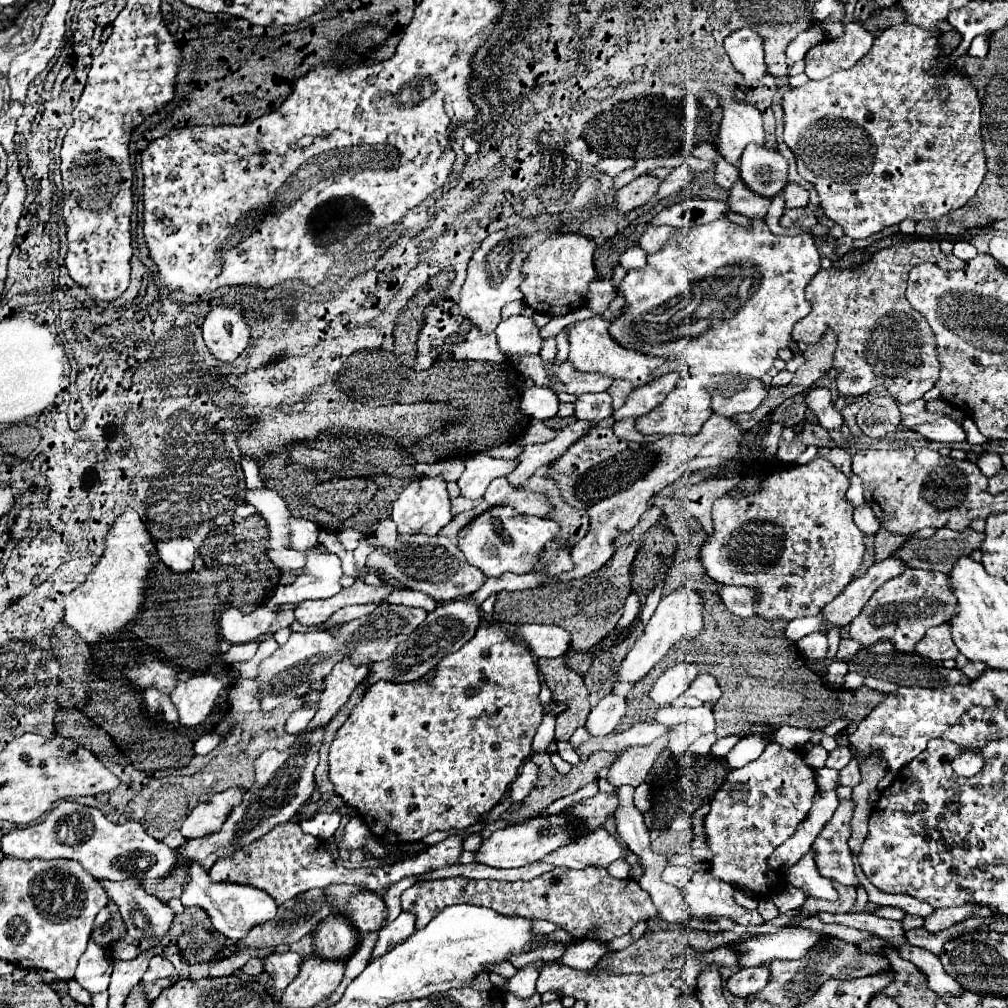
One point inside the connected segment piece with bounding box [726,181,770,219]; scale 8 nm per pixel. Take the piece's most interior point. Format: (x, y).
(739, 200)

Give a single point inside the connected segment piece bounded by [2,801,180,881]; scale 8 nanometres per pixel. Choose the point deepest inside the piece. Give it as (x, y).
(114, 851)

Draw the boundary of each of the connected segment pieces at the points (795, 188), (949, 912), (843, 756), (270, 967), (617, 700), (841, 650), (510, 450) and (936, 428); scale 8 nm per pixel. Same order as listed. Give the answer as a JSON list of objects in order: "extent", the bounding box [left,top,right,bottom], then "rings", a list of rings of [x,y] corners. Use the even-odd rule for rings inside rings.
[{"extent":[784,183,808,209],"rings":[[[788,183],[784,189],[784,203],[786,203],[786,209],[806,207],[808,205],[808,191],[804,187],[800,187],[798,183]]]},{"extent":[924,905,978,933],"rings":[[[962,905],[962,907],[934,909],[928,917],[924,917],[924,929],[928,929],[930,933],[944,931],[944,929],[960,923],[964,917],[968,917],[976,909],[978,909],[978,905]]]},{"extent":[826,747,852,769],"rings":[[[836,747],[834,751],[828,753],[826,767],[830,767],[830,769],[842,769],[844,765],[848,765],[850,759],[852,759],[852,751],[848,747]]]},{"extent":[262,953,302,991],"rings":[[[270,953],[268,957],[262,959],[264,971],[274,979],[274,987],[278,991],[284,991],[288,987],[288,981],[292,981],[296,977],[296,973],[300,971],[300,961],[302,957],[298,953]]]},{"extent":[584,693,626,737],"rings":[[[610,693],[590,711],[584,727],[592,735],[598,735],[598,737],[608,735],[616,729],[616,725],[620,724],[624,711],[626,711],[626,699]]]},{"extent":[836,639,860,661],"rings":[[[842,639],[842,641],[840,641],[840,647],[838,647],[838,653],[836,653],[836,659],[838,659],[838,661],[846,661],[846,659],[850,659],[858,649],[860,649],[860,645],[858,645],[856,641],[852,641],[852,639]]]},{"extent":[484,443,522,459],"rings":[[[498,443],[484,453],[488,453],[490,457],[508,457],[508,459],[514,457],[516,459],[522,453],[522,445],[518,445],[518,443]]]},{"extent":[912,417,966,443],"rings":[[[940,417],[932,423],[922,423],[912,427],[920,437],[924,437],[926,441],[940,441],[940,443],[958,443],[966,439],[966,433],[962,427],[958,427],[954,423],[954,419],[950,417]]]}]

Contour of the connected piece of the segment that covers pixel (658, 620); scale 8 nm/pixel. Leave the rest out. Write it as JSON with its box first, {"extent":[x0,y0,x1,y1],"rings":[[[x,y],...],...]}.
{"extent":[616,587,702,683],"rings":[[[678,587],[674,593],[662,597],[658,609],[646,623],[644,633],[640,635],[640,639],[636,639],[634,647],[628,651],[626,659],[622,661],[616,683],[620,683],[620,681],[638,683],[668,653],[668,649],[674,643],[678,643],[680,639],[696,637],[700,631],[702,631],[702,595],[698,591],[694,591],[692,587]]]}

